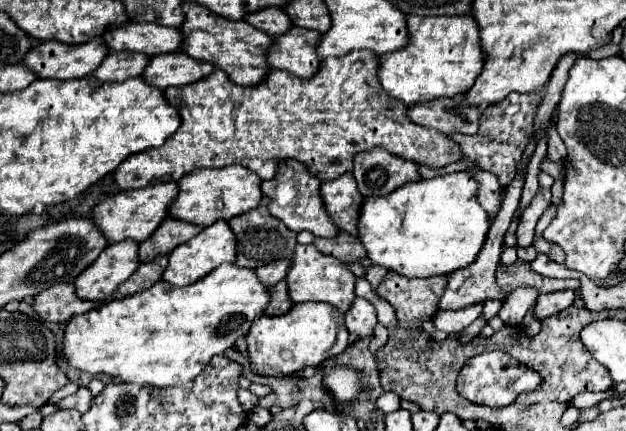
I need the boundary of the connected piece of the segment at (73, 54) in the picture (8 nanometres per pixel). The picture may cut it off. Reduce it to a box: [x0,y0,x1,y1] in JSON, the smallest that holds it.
[22,37,108,81]

